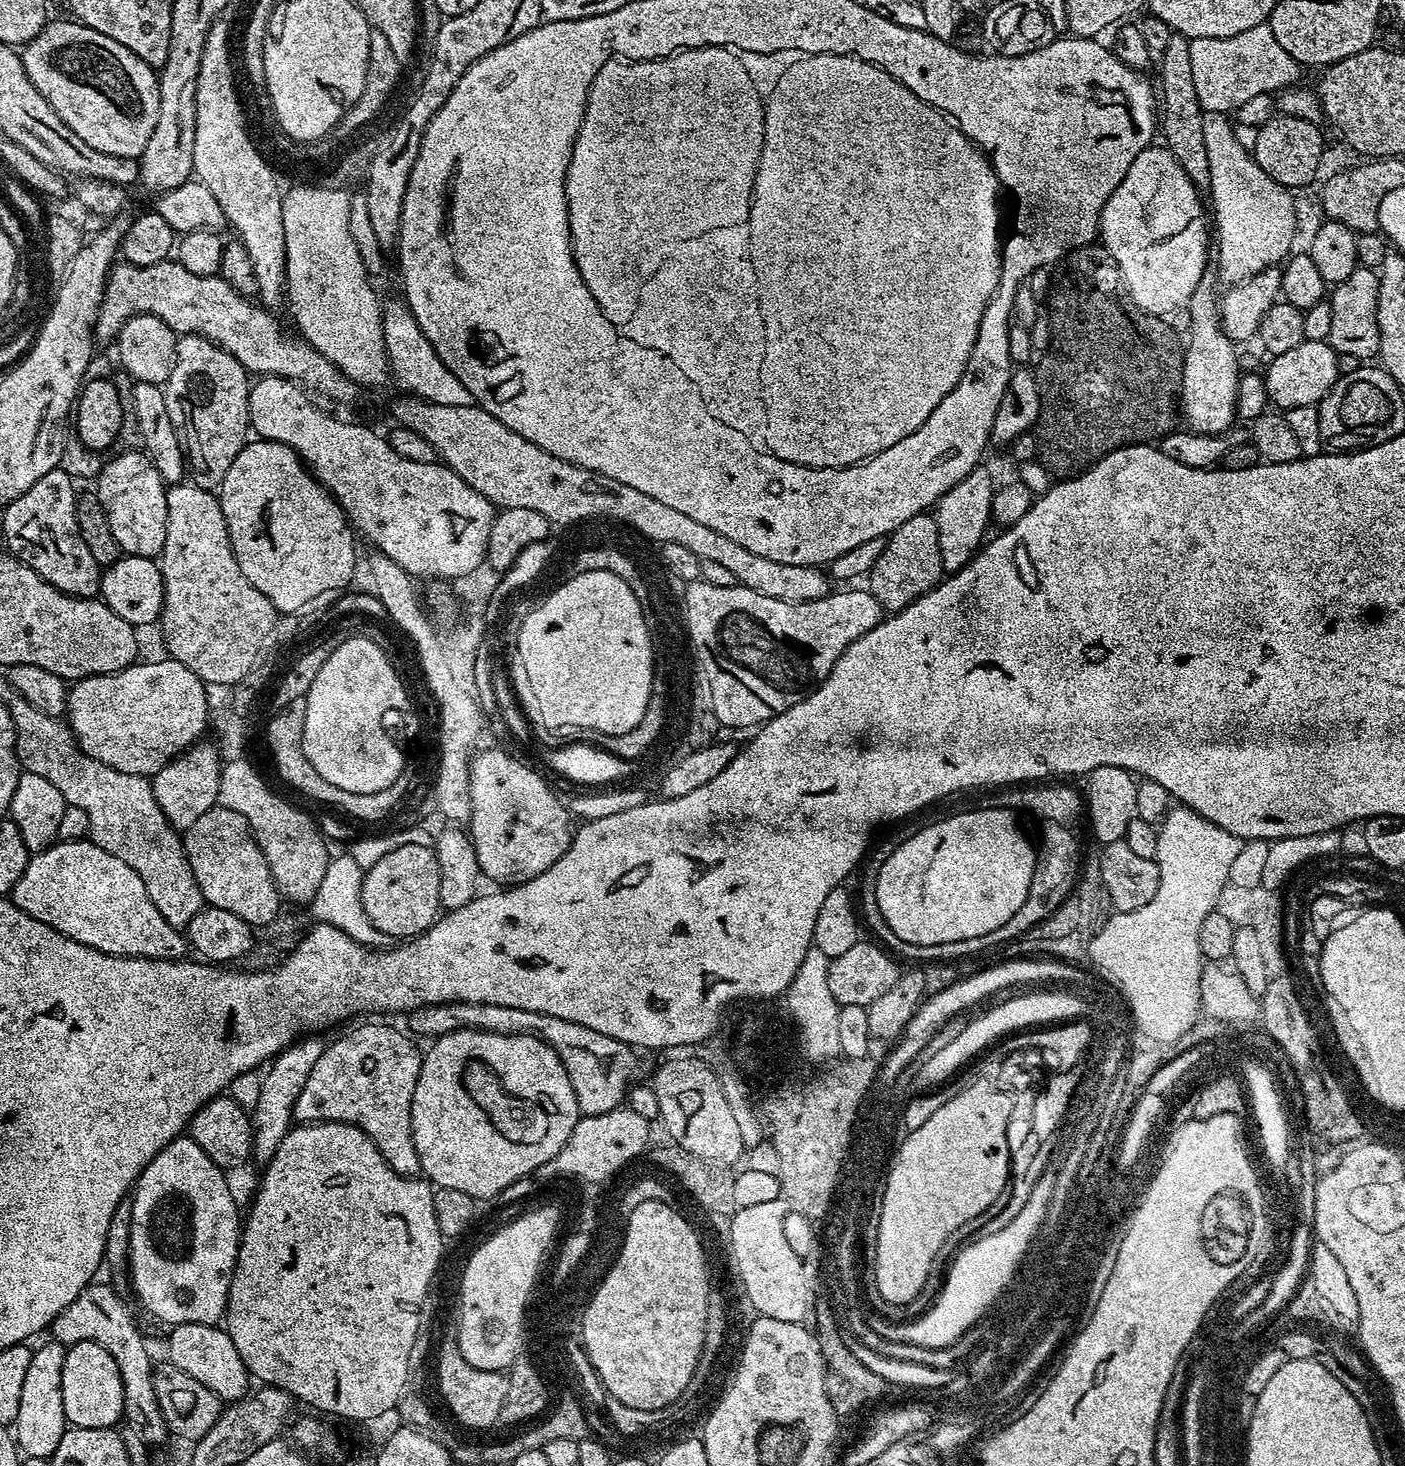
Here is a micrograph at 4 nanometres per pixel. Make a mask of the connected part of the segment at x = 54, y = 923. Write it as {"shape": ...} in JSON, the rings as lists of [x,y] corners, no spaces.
{"shape":[[[91,838],[60,840],[46,850],[31,853],[10,899],[30,918],[38,918],[66,938],[106,954],[183,960],[190,948],[185,933],[158,914],[142,878],[122,858],[114,858],[110,850],[102,850]]]}

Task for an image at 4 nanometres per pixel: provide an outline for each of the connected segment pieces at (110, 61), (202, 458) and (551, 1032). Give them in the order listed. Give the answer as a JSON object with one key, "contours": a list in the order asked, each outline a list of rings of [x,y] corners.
{"contours":[[[[53,19],[45,24],[40,33],[29,44],[23,45],[22,59],[30,82],[34,82],[38,94],[42,94],[42,98],[46,98],[50,102],[50,106],[54,106],[54,114],[58,114],[58,118],[62,118],[62,122],[66,122],[66,126],[70,126],[70,130],[74,130],[74,134],[78,134],[78,138],[82,138],[82,142],[86,142],[86,146],[94,146],[94,150],[102,150],[102,154],[139,158],[146,150],[146,142],[150,142],[150,134],[154,134],[154,126],[158,126],[160,82],[157,69],[153,65],[147,64],[142,58],[135,56],[130,50],[126,50],[126,46],[122,46],[122,42],[114,42],[114,38],[106,38],[106,34],[98,34],[98,30],[88,28],[75,19],[67,19]]],[[[181,335],[176,341],[176,361],[167,382],[162,386],[166,398],[166,410],[180,444],[184,448],[184,458],[191,483],[209,490],[219,489],[226,478],[226,470],[234,463],[234,458],[250,440],[250,421],[248,419],[248,390],[250,374],[226,350],[222,350],[213,340],[204,336]]],[[[430,1004],[426,1008],[417,1008],[407,1020],[407,1027],[413,1033],[421,1032],[427,1038],[445,1036],[447,1032],[457,1032],[459,1028],[477,1028],[479,1032],[496,1034],[527,1032],[539,1036],[555,1050],[562,1066],[566,1066],[570,1086],[574,1086],[574,1094],[584,1116],[602,1115],[619,1109],[625,1103],[628,1089],[643,1077],[640,1076],[644,1072],[641,1053],[632,1045],[618,1042],[618,1038],[610,1038],[606,1034],[598,1034],[598,1030],[590,1030],[590,1026],[534,1010],[514,1010],[514,1006],[493,1004]]]]}

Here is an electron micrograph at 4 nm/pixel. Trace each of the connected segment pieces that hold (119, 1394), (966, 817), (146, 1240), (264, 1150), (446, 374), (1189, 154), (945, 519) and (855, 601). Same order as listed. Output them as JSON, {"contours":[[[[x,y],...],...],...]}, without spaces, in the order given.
{"contours":[[[[93,1340],[67,1345],[62,1362],[62,1406],[74,1428],[116,1428],[124,1415],[124,1391],[118,1362]]],[[[976,808],[973,812],[959,812],[953,816],[936,818],[933,824],[917,830],[913,836],[908,836],[884,861],[880,864],[880,873],[876,876],[876,908],[884,919],[884,924],[900,939],[901,945],[917,944],[918,946],[938,946],[942,942],[973,942],[983,941],[986,934],[998,930],[998,926],[1006,926],[1014,914],[1018,914],[1018,906],[1026,902],[1026,894],[1030,890],[1030,878],[1034,874],[1036,865],[1036,849],[1033,841],[1024,837],[1020,829],[1017,813],[1011,808]]],[[[181,1134],[176,1136],[167,1144],[161,1152],[155,1156],[144,1171],[136,1179],[133,1198],[133,1218],[130,1221],[129,1258],[130,1284],[136,1287],[136,1296],[144,1303],[144,1308],[152,1316],[157,1316],[162,1323],[167,1326],[177,1324],[214,1324],[219,1325],[225,1319],[228,1310],[228,1291],[232,1275],[236,1269],[236,1259],[240,1249],[240,1233],[242,1231],[242,1210],[236,1205],[236,1200],[232,1197],[232,1188],[228,1185],[225,1169],[219,1168],[213,1160],[198,1146],[198,1142],[192,1140],[191,1135]]],[[[306,1036],[293,1041],[267,1067],[268,1071],[259,1088],[256,1090],[254,1103],[250,1108],[252,1117],[252,1155],[253,1161],[257,1160],[260,1166],[266,1166],[276,1156],[278,1146],[282,1146],[282,1138],[294,1127],[294,1106],[298,1097],[306,1086],[310,1071],[318,1062],[318,1058],[325,1050],[325,1045],[316,1036]]],[[[401,299],[387,301],[386,330],[389,341],[390,376],[401,393],[417,396],[432,404],[444,406],[468,406],[473,398],[464,383],[442,362],[434,346],[417,324],[412,311]]],[[[1173,33],[1165,50],[1160,54],[1160,80],[1162,82],[1160,136],[1166,140],[1164,141],[1165,148],[1174,154],[1183,172],[1194,182],[1196,191],[1206,194],[1211,188],[1211,174],[1202,136],[1204,111],[1199,104],[1194,82],[1192,82],[1189,46],[1187,37],[1180,33]]],[[[978,466],[973,472],[966,474],[966,478],[958,482],[958,486],[946,490],[946,494],[942,494],[942,498],[934,506],[938,546],[942,546],[942,566],[945,573],[951,574],[962,570],[976,557],[985,543],[984,531],[987,530],[988,524],[990,525],[993,491],[991,474],[984,466]]],[[[698,579],[684,589],[684,613],[692,629],[693,640],[699,649],[702,667],[710,680],[711,701],[717,722],[725,729],[755,729],[773,716],[790,710],[802,702],[834,670],[834,662],[842,658],[844,651],[882,619],[882,609],[872,593],[860,586],[852,586],[849,592],[832,590],[814,602],[782,602],[778,598],[766,598],[749,588],[734,586],[710,586],[710,582]]]]}

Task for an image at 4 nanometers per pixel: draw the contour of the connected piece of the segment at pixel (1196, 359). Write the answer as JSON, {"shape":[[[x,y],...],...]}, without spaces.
{"shape":[[[1188,299],[1186,305],[1190,323],[1186,328],[1182,386],[1178,401],[1179,411],[1189,429],[1207,436],[1218,436],[1233,427],[1236,415],[1236,391],[1242,367],[1236,361],[1237,345],[1220,327],[1218,300]]]}

